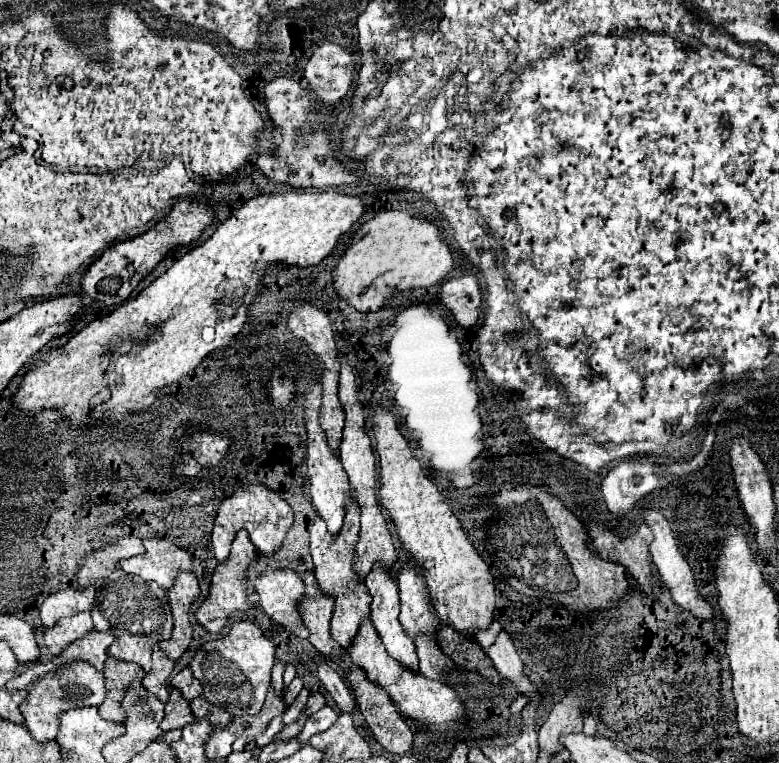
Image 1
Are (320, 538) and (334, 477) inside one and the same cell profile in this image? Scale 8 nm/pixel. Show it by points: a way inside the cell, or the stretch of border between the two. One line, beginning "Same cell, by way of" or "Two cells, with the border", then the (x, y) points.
Two cells, with the border (315, 516), (321, 517), (324, 520), (327, 530), (332, 535), (339, 534), (347, 513), (346, 503), (352, 491)

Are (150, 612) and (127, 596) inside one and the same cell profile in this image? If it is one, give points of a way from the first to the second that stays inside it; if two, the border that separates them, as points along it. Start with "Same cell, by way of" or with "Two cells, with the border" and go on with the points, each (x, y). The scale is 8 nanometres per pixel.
Same cell, by way of (140, 598)

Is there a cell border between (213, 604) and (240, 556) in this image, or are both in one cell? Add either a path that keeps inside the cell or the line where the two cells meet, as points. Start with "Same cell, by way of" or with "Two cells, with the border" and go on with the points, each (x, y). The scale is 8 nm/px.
Same cell, by way of (214, 596)

